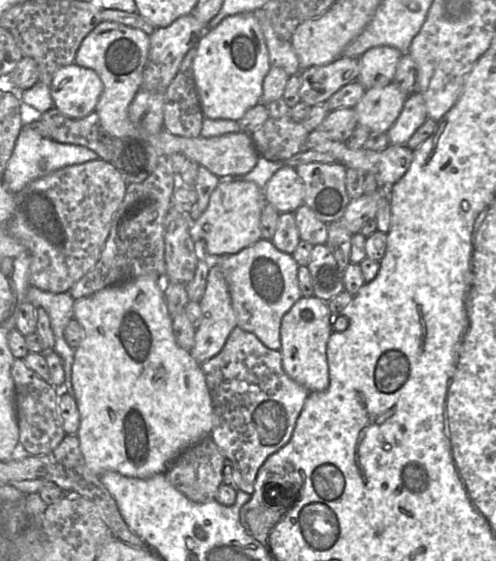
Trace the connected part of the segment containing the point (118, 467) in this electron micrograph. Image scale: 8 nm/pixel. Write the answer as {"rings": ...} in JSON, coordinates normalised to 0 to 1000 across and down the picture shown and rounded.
{"rings":[[[290,490],[254,503],[212,512],[175,529],[149,535],[147,565],[169,588],[161,615],[149,624],[143,681],[147,708],[161,742],[161,756],[153,777],[175,832],[196,848],[214,840],[232,840],[254,850],[300,852],[315,845],[331,845],[359,811],[405,784],[425,779],[431,759],[427,711],[415,684],[413,670],[383,626],[365,620],[353,606],[347,567],[339,556],[329,522],[329,499],[317,492]]]}

